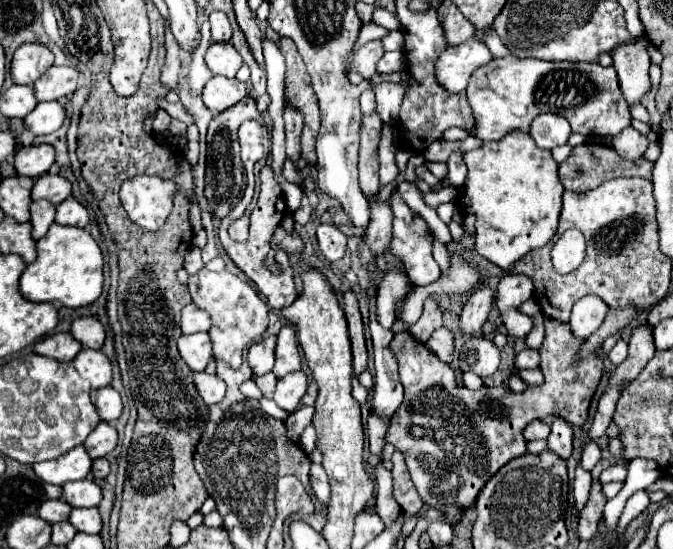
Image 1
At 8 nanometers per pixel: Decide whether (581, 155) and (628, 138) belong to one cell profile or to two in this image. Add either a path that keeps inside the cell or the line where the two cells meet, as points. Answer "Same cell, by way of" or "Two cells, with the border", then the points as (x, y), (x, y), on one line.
Two cells, with the border (611, 145), (612, 148), (614, 148), (614, 150), (616, 150), (616, 152), (626, 160), (636, 161), (638, 158), (644, 157)

